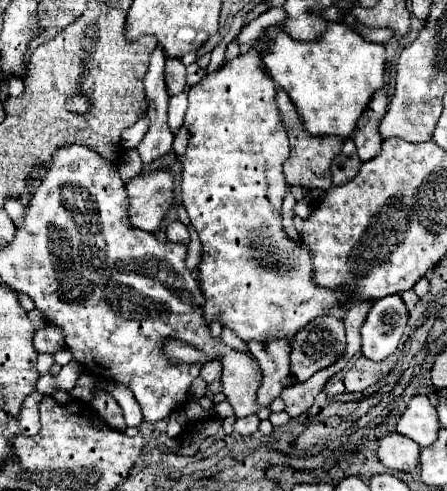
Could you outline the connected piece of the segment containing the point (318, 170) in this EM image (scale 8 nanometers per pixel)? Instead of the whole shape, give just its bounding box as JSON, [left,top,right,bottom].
[276,89,344,191]

